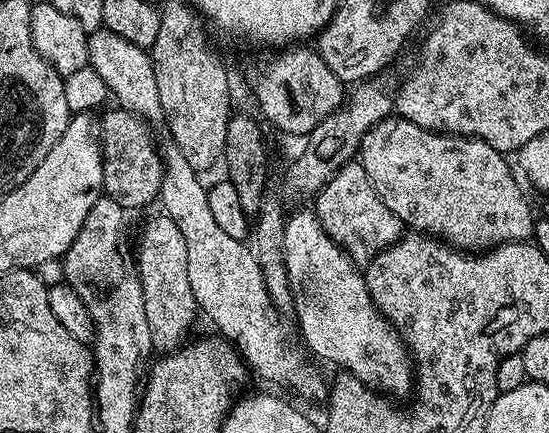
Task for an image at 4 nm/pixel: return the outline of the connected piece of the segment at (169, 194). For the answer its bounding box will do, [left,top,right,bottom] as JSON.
[89,27,328,401]

